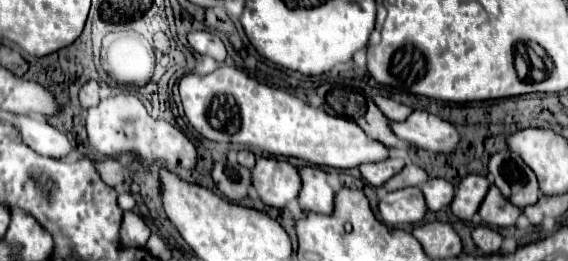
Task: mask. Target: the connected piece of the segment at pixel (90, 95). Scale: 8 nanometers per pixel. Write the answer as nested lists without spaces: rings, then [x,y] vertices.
[[[90,80],[86,82],[82,88],[80,88],[80,104],[84,110],[96,106],[100,102],[100,96],[98,96],[98,82],[96,80]]]

